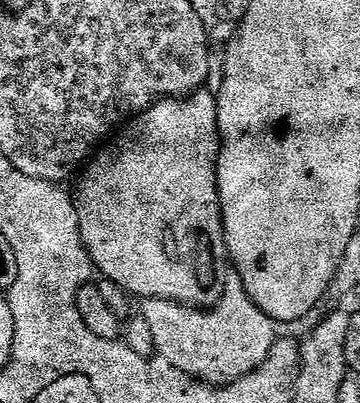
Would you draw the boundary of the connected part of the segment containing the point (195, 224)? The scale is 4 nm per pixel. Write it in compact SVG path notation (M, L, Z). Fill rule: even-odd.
M204 87L189 97L167 98L156 105L151 105L146 111L140 113L138 117L122 126L118 136L110 143L104 144L88 160L81 176L78 178L78 181L80 180L79 190L74 190L73 200L79 226L81 227L81 239L85 243L88 255L91 257L92 266L98 272L100 269L103 272L102 276L106 280L117 283L117 287L121 287L135 299L165 299L178 305L188 305L191 309L214 309L215 304L225 295L229 272L227 244L223 238L223 212L219 202L220 144L219 99L210 88Z

